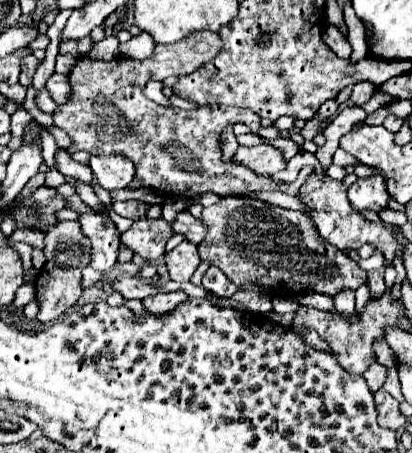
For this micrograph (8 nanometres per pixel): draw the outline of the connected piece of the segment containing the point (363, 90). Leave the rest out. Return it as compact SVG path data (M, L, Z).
M361 82L361 84L355 84L353 86L353 94L351 94L351 104L355 104L355 106L363 106L369 98L371 98L371 94L375 92L375 86L371 84L371 82Z

